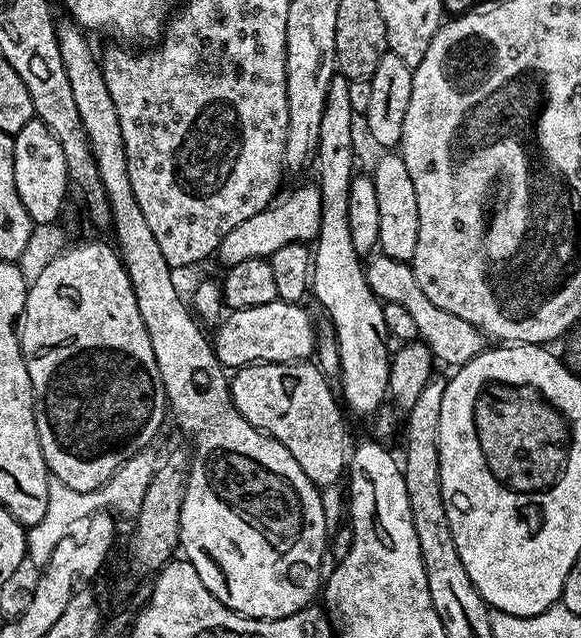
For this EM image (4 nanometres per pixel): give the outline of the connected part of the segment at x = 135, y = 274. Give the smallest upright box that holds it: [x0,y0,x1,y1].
[57,17,327,619]

